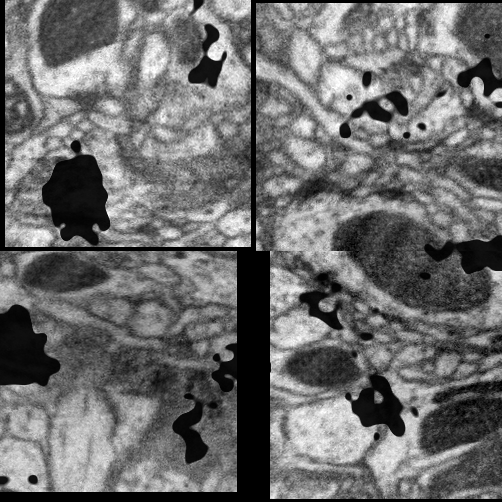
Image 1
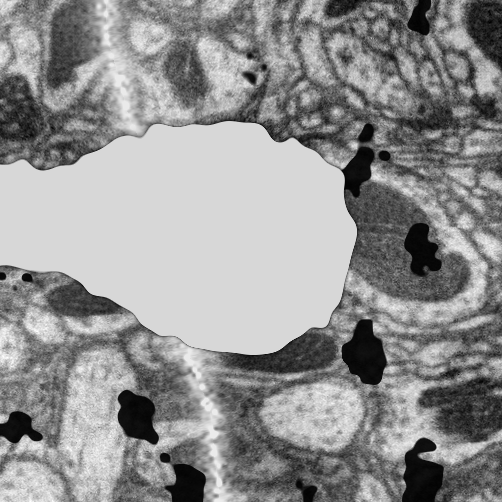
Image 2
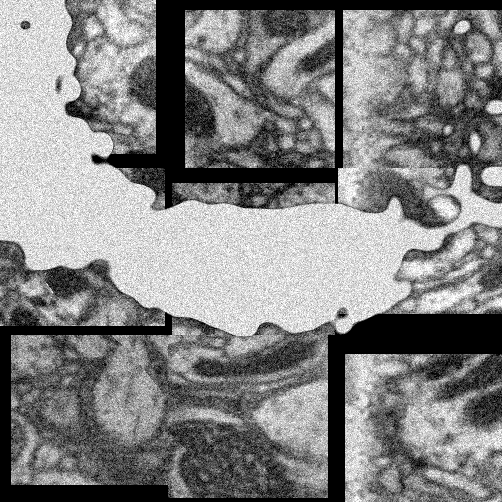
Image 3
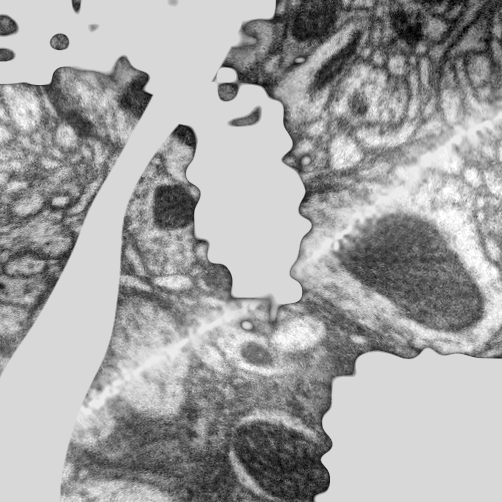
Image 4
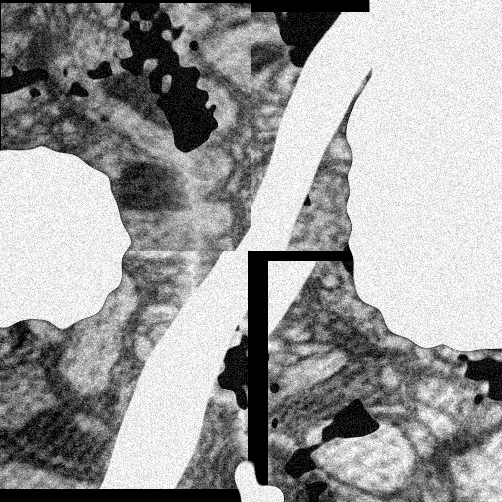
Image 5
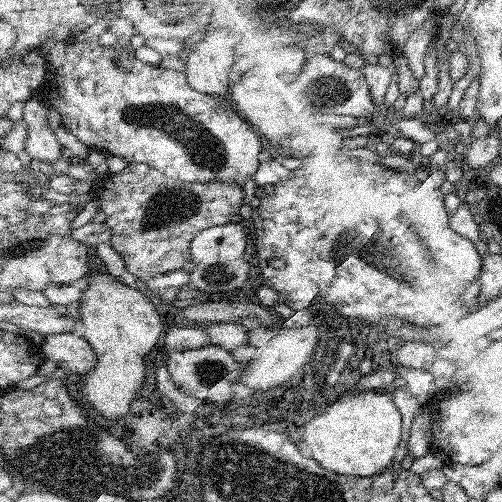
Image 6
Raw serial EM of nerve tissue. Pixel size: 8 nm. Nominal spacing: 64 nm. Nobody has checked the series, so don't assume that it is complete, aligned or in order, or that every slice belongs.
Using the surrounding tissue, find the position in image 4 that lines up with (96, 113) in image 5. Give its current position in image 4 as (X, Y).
(109, 133)

